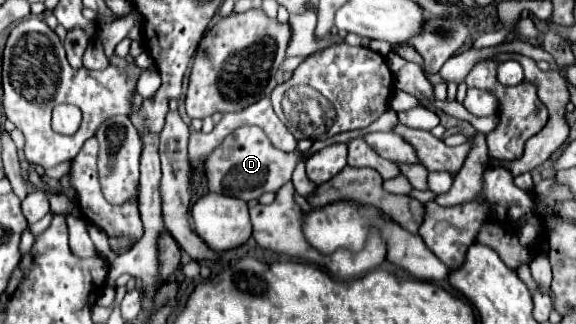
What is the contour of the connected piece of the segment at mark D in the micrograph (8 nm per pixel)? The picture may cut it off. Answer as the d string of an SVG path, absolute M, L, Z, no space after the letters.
M239 127L207 159L209 191L253 201L267 191L277 193L287 181L291 181L297 163L305 159L307 157L301 151L283 153L275 149L259 127Z

